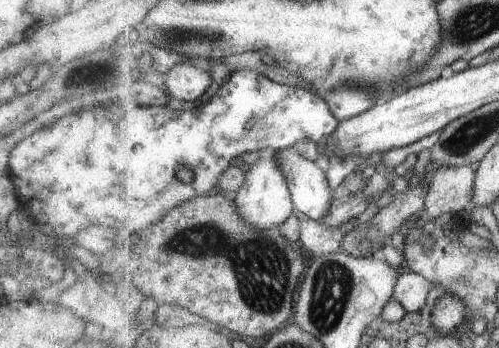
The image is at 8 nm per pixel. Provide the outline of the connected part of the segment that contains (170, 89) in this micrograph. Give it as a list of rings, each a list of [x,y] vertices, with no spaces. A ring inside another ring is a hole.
[[[186,60],[166,71],[164,89],[176,99],[196,101],[200,99],[212,85],[210,72],[202,71],[190,65]]]

